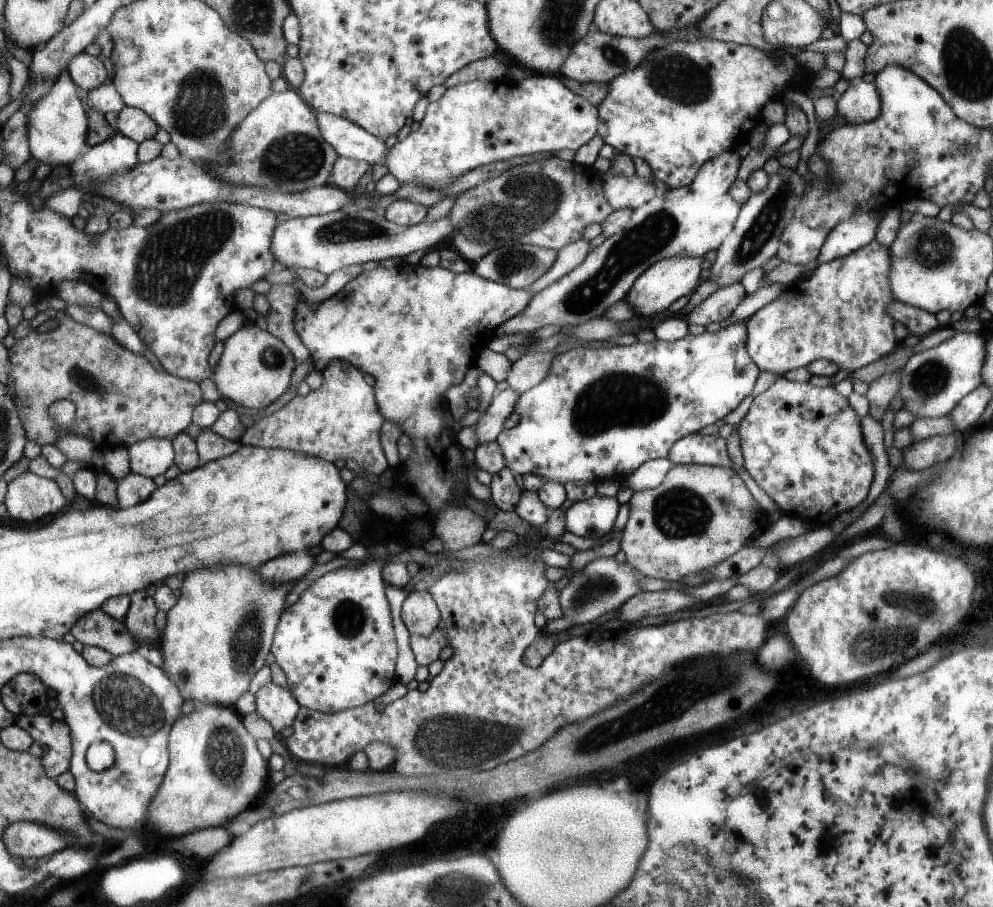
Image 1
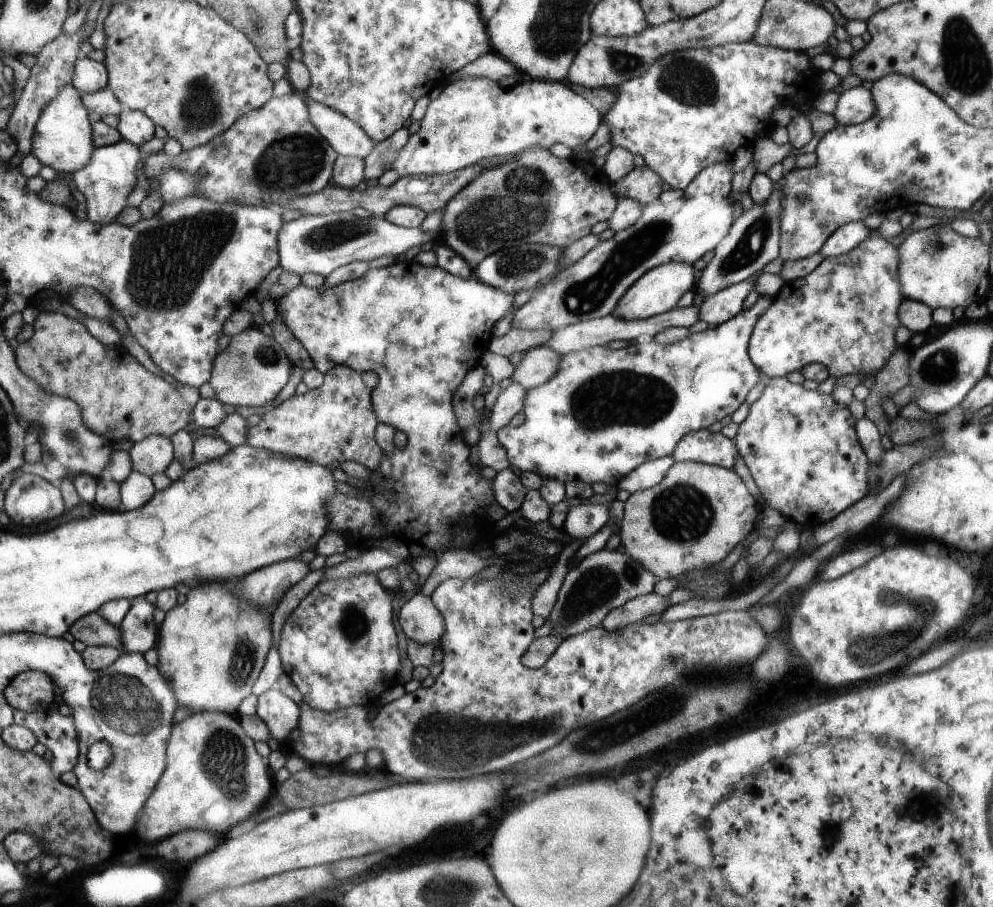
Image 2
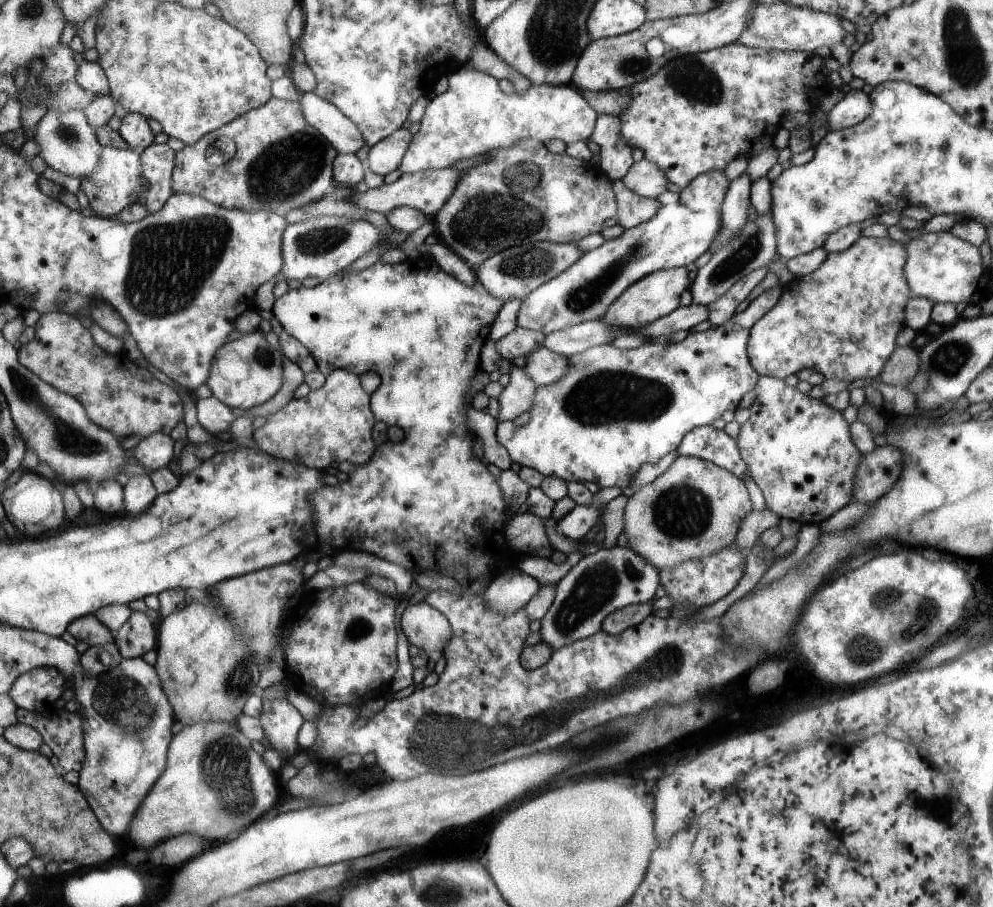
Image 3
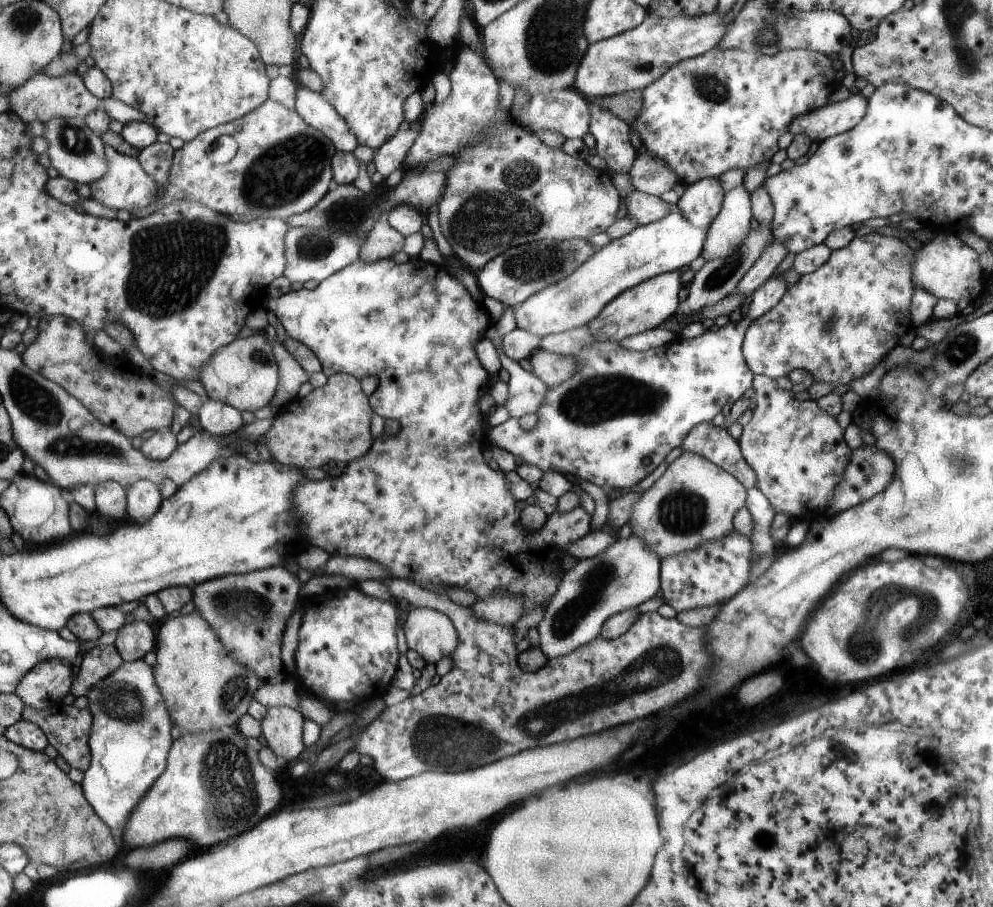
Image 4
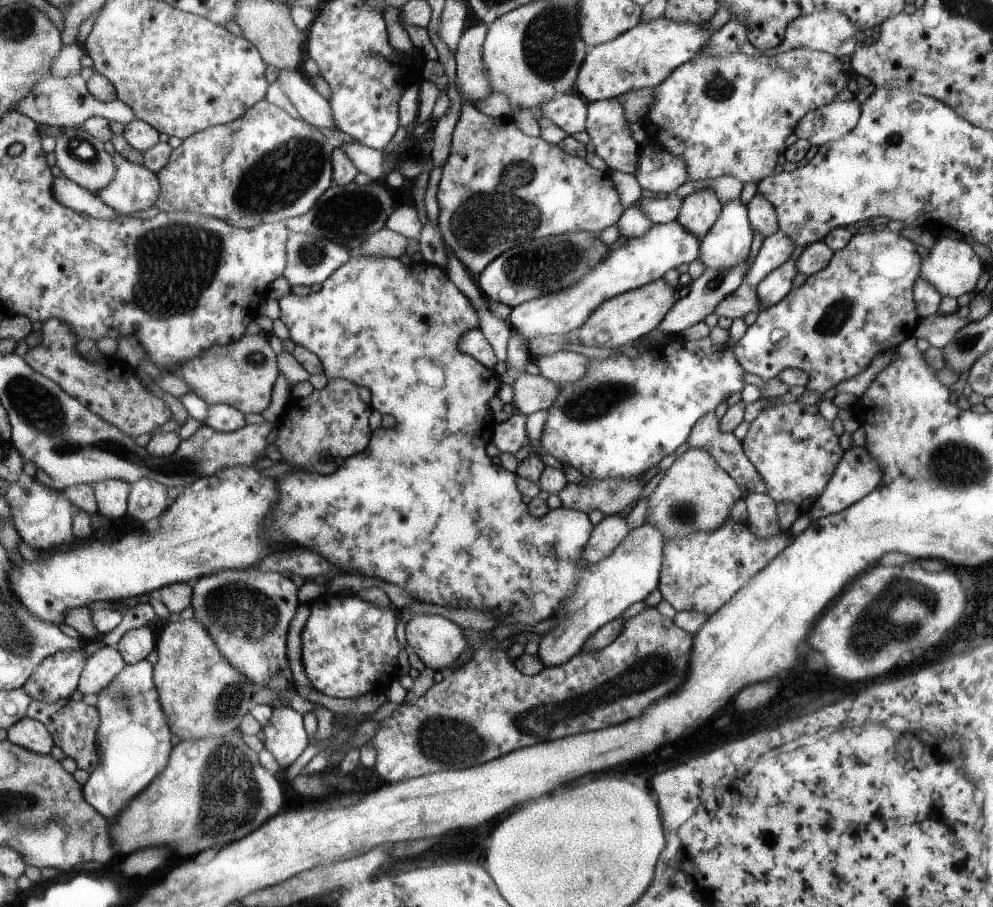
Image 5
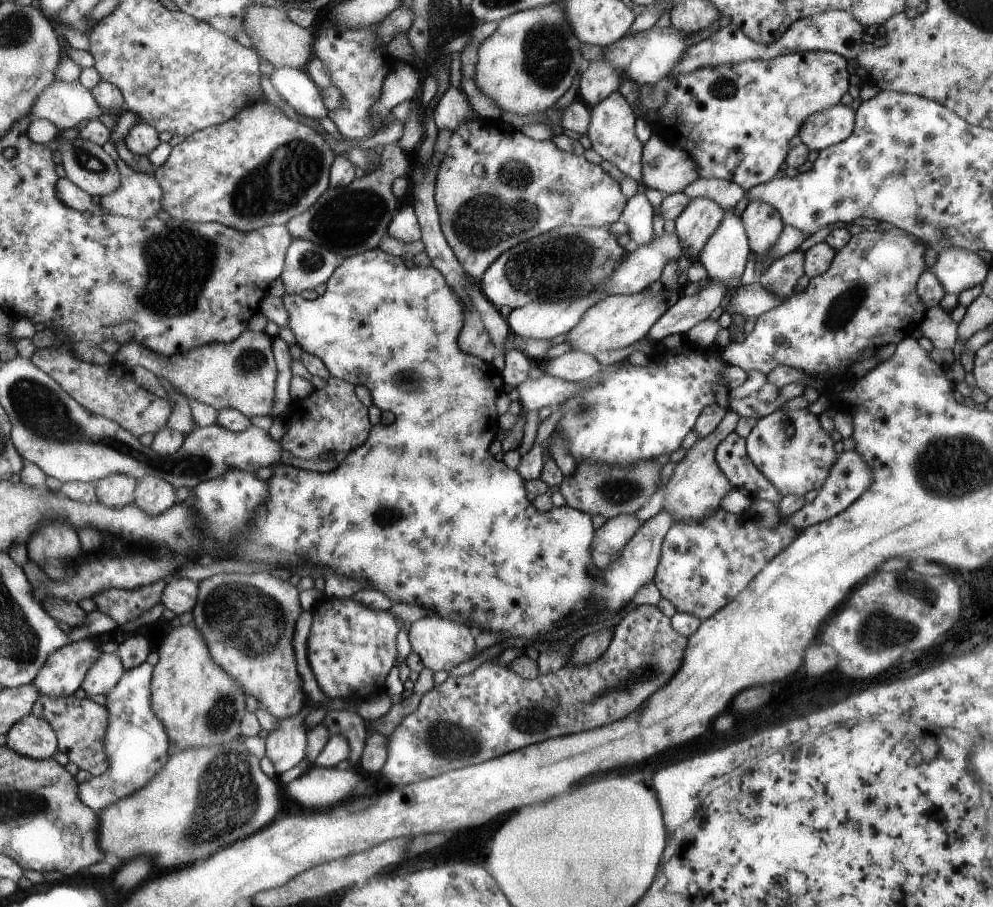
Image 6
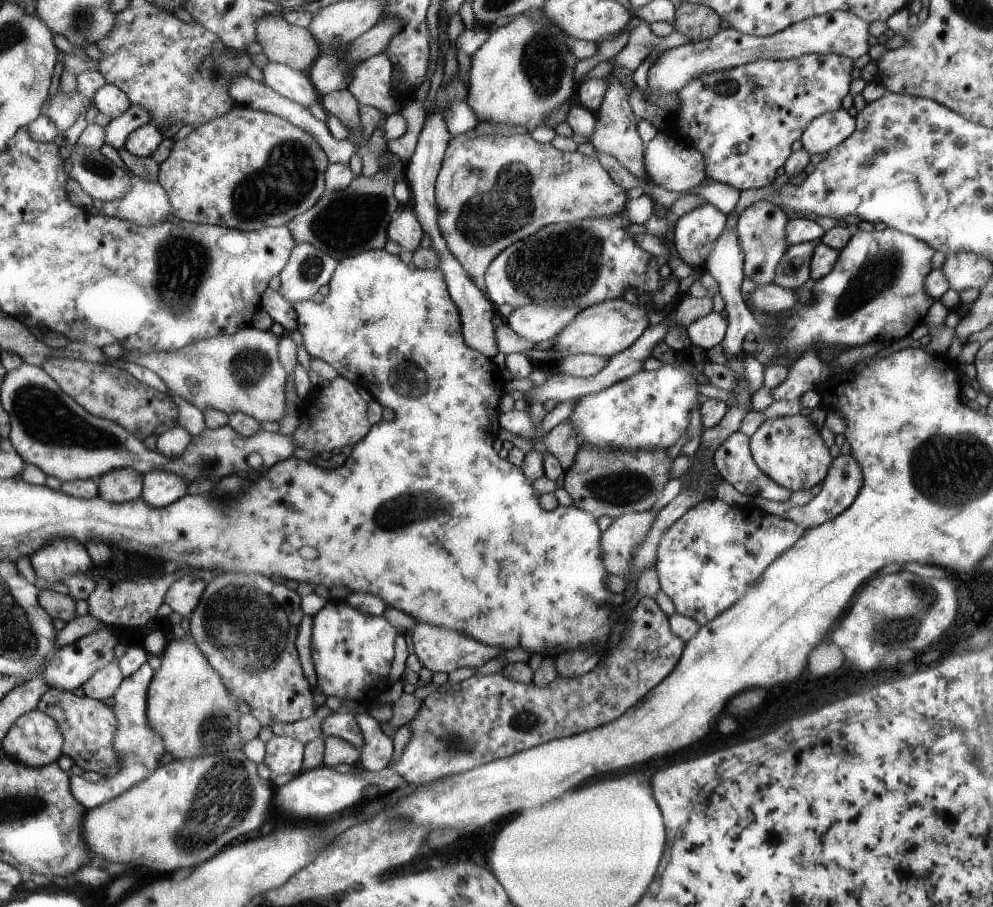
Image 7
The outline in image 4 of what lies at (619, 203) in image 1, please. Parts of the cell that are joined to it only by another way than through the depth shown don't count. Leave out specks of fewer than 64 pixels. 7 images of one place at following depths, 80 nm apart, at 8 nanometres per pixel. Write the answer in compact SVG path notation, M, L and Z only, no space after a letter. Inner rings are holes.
M647 152L635 157L627 174L635 191L656 197L679 182L675 171L666 162Z

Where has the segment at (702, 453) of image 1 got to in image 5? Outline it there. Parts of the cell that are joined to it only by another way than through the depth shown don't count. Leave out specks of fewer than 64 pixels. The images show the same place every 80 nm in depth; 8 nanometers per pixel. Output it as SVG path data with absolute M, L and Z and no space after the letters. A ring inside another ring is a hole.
M714 410L699 418L688 436L689 447L703 447L716 460L717 464L733 478L742 491L741 498L745 499L751 493L765 494L766 484L756 471L756 467L749 462L744 453L742 442L731 432L723 433L719 428L719 421L715 417Z

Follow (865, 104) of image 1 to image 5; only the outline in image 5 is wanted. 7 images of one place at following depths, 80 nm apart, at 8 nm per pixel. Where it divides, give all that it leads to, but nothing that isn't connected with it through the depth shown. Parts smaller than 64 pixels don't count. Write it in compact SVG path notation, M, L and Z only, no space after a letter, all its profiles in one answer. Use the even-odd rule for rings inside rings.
M854 98L849 101L835 100L801 117L793 136L819 148L847 134L857 124L859 115L860 104Z

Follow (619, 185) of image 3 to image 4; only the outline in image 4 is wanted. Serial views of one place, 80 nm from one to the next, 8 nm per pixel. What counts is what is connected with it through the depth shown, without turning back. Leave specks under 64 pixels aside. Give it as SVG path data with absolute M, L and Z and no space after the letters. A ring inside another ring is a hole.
M633 191L621 197L624 200L626 214L639 225L647 225L650 222L662 219L670 211L668 205L659 197L648 195L639 191Z

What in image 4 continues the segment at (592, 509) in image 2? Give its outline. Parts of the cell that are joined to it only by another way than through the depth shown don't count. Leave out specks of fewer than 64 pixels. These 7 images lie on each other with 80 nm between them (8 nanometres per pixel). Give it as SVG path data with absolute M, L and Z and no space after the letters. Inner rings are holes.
M421 256L409 258L406 263L397 264L391 258L381 259L377 262L366 263L359 258L350 265L347 265L339 272L332 274L323 282L320 282L312 290L301 289L300 291L289 291L275 300L273 308L275 315L284 327L286 336L297 339L305 343L323 363L325 376L347 373L356 376L359 380L367 376L375 376L378 379L377 388L371 395L371 403L375 414L382 415L385 419L397 419L401 423L401 430L398 435L378 436L375 438L373 450L356 461L351 461L336 477L326 477L321 480L308 480L304 485L299 486L295 492L296 509L302 521L302 536L309 538L309 544L324 546L329 556L357 556L369 559L381 564L388 569L395 578L403 580L404 583L419 585L428 591L445 595L447 586L457 586L463 590L471 590L476 594L477 599L488 597L491 593L515 593L522 595L522 614L525 609L532 607L547 606L556 593L556 588L560 585L565 570L560 566L560 559L566 554L566 546L583 538L591 528L590 514L582 507L571 509L569 512L560 513L555 510L546 516L544 524L534 535L523 530L523 526L517 524L517 508L515 499L508 487L508 481L499 468L491 470L483 458L481 452L477 450L477 442L485 438L485 422L479 416L477 410L477 400L489 390L489 377L487 371L481 366L477 358L476 342L484 336L487 327L492 324L492 320L485 313L483 304L479 304L472 292L460 282L449 268L443 265L424 261Z

